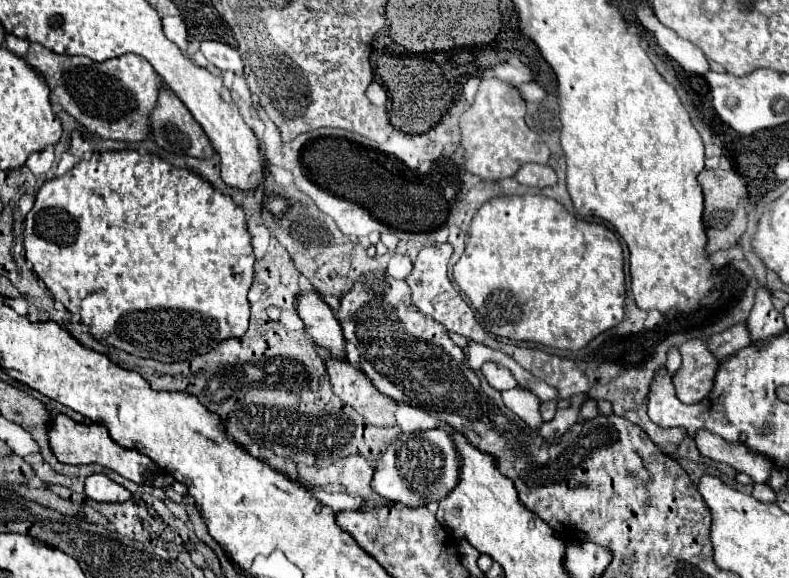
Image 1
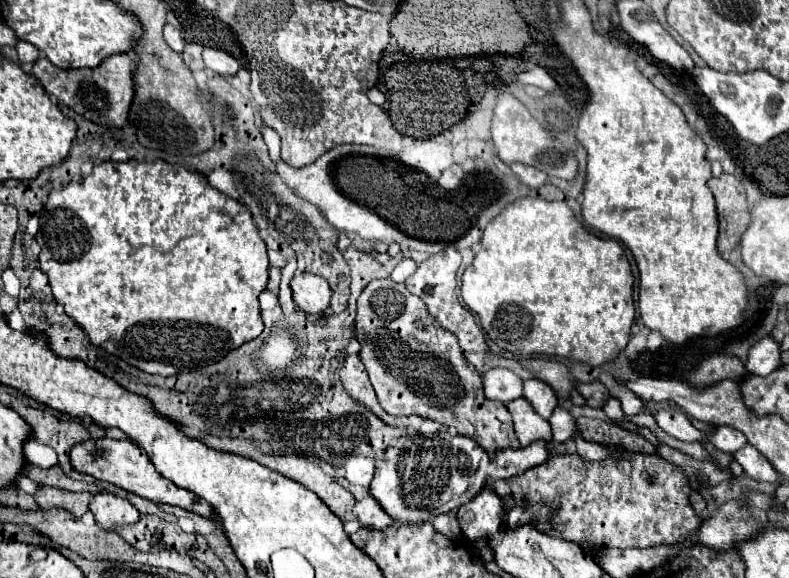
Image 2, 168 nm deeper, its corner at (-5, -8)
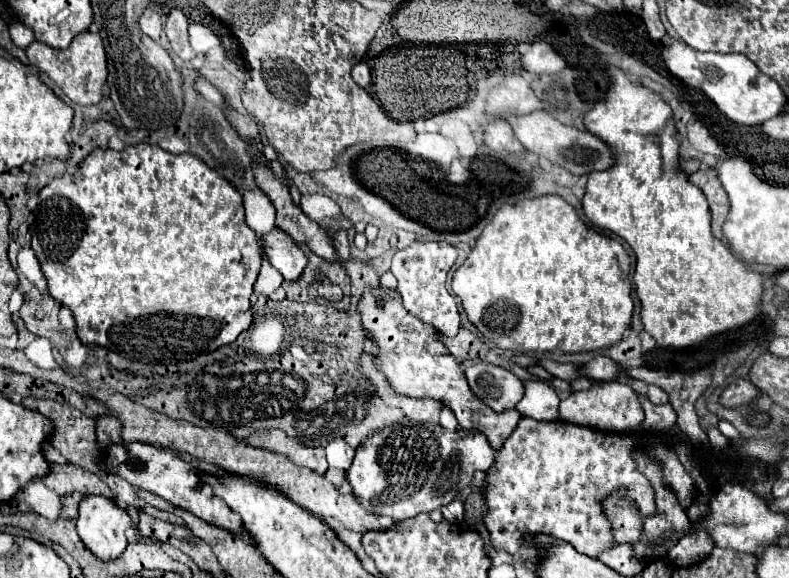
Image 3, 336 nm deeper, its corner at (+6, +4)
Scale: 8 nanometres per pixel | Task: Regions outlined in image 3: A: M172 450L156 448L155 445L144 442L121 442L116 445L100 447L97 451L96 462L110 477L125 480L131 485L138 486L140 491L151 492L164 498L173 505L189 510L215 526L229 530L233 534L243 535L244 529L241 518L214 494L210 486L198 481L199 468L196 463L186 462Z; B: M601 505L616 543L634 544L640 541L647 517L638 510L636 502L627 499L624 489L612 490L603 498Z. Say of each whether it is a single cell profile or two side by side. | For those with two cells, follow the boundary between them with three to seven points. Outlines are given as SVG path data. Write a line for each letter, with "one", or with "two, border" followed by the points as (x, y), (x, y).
A: one
B: one

